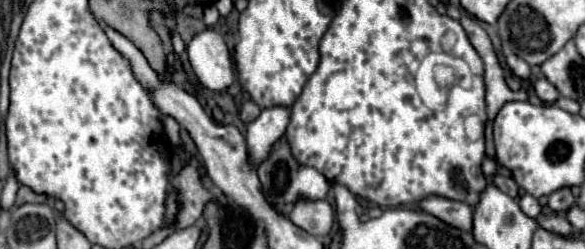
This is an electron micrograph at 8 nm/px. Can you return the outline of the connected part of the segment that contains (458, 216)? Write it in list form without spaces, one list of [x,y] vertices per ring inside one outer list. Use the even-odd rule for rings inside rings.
[[[429,195],[419,201],[421,211],[439,217],[447,225],[455,225],[455,229],[471,231],[471,207],[461,201],[453,201],[439,195]]]

